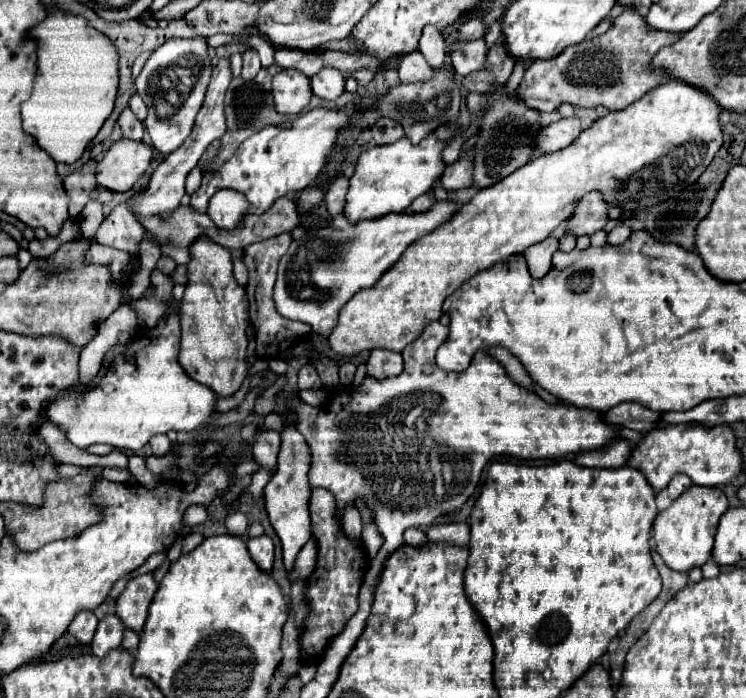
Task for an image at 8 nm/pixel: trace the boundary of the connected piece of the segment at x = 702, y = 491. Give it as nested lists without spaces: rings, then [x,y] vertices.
[[[692,485],[668,509],[658,513],[652,525],[652,535],[656,539],[656,551],[664,563],[674,571],[690,571],[694,567],[702,567],[712,557],[718,519],[726,509],[728,499],[720,489]]]

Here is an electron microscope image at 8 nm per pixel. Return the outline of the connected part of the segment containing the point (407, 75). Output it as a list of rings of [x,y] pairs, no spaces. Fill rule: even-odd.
[[[414,51],[402,59],[398,73],[400,73],[400,81],[406,81],[406,83],[428,81],[434,77],[434,69],[426,63],[426,59],[418,51]]]

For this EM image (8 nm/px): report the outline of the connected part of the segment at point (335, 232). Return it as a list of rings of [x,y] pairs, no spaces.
[[[436,201],[426,213],[390,213],[356,225],[348,223],[344,215],[338,215],[324,227],[308,229],[302,239],[290,243],[290,249],[280,259],[274,285],[276,311],[286,319],[302,321],[310,325],[314,333],[328,337],[338,323],[340,307],[360,289],[374,285],[414,239],[428,235],[434,227],[446,223],[454,211],[456,205],[452,201]]]

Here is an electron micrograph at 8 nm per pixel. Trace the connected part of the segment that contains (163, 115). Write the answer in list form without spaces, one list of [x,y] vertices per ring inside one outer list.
[[[170,39],[158,47],[146,61],[142,73],[136,77],[136,91],[148,105],[146,129],[152,137],[152,145],[158,153],[170,155],[176,151],[194,127],[194,119],[204,103],[204,95],[210,83],[210,57],[206,39]]]

